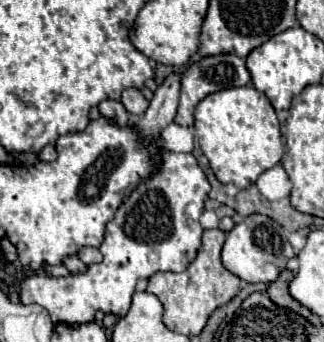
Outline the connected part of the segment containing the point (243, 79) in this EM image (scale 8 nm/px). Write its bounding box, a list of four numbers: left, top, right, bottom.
[175,53,251,127]

